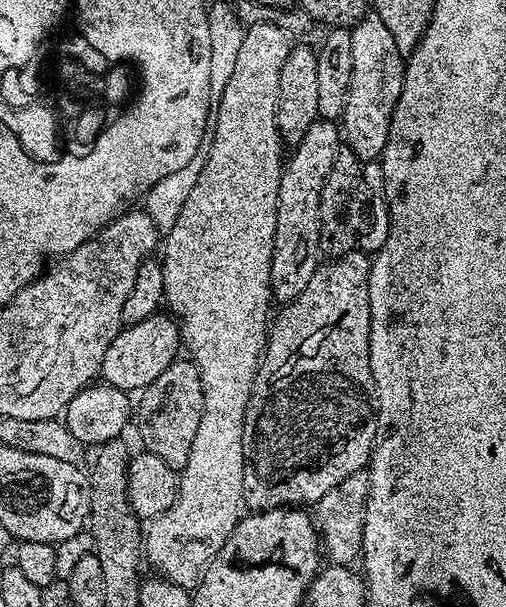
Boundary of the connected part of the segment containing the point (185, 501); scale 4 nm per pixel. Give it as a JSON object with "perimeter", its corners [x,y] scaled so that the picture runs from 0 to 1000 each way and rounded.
{"perimeter":[[[506,38],[484,48],[480,68],[474,77],[474,89],[468,91],[466,115],[458,120],[458,129],[451,133],[451,142],[443,147],[441,160],[435,161],[435,181],[427,188],[425,208],[419,213],[419,229],[411,237],[411,249],[403,257],[399,285],[395,293],[387,293],[387,306],[372,320],[364,339],[356,346],[356,359],[340,372],[340,379],[326,384],[324,407],[316,415],[320,443],[324,445],[324,484],[328,486],[324,501],[334,519],[356,530],[356,567],[372,578],[374,591],[381,593],[391,605],[395,629],[403,636],[403,682],[395,682],[395,703],[387,707],[387,722],[379,727],[379,741],[372,748],[372,761],[356,774],[350,786],[352,817],[330,843],[294,858],[285,876],[285,916],[291,924],[304,928],[306,944],[316,946],[318,954],[336,956],[348,965],[375,972],[389,964],[407,942],[407,934],[431,914],[433,906],[443,900],[443,893],[458,880],[458,873],[482,848],[482,832],[478,829],[478,802],[482,801],[482,689],[494,667],[494,651],[502,624],[510,614],[510,601],[518,596],[518,588],[526,577],[530,558],[530,542],[538,532],[538,486],[534,479],[534,433],[540,425],[540,392],[545,379],[547,356],[547,316],[553,313],[553,293],[561,275],[561,231],[549,214],[549,150],[553,148],[553,109],[561,109],[561,96],[569,96],[577,77],[575,61],[555,48],[551,40]]]}

